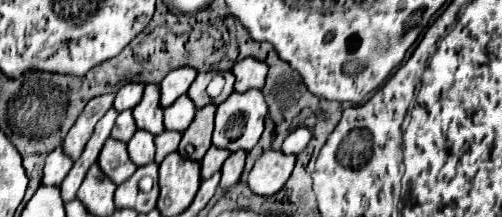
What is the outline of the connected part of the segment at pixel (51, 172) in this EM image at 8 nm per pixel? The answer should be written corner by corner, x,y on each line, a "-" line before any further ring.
55,148
49,156
47,156
47,164
43,170
43,186
59,186
63,182
63,178
69,174
73,166
73,160
69,156
63,156
61,148

